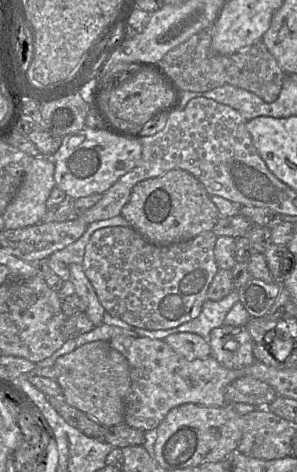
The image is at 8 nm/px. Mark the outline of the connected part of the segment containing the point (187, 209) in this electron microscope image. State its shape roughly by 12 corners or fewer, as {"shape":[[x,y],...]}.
{"shape":[[182,169],[138,182],[121,215],[163,246],[211,231],[218,208]]}

